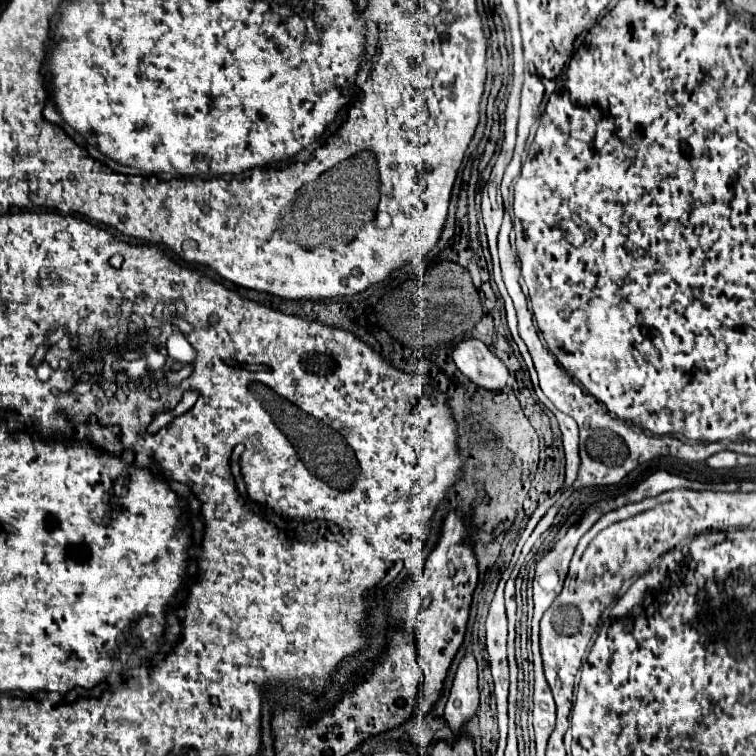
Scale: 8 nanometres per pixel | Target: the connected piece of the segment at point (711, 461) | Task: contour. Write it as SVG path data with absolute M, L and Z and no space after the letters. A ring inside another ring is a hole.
M721 451L721 453L711 455L705 463L707 463L709 467L713 467L713 469L731 469L731 467L737 467L737 465L739 465L739 453Z

